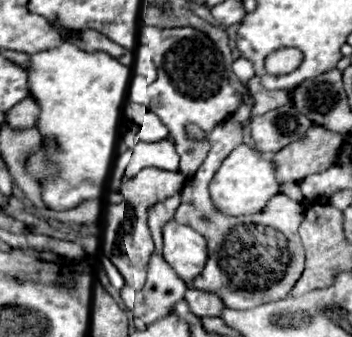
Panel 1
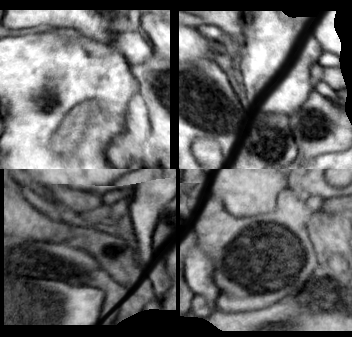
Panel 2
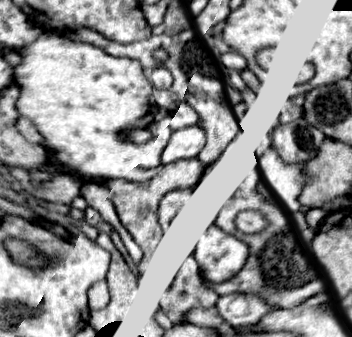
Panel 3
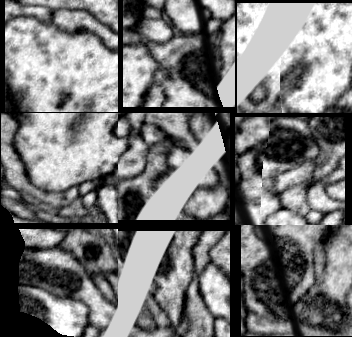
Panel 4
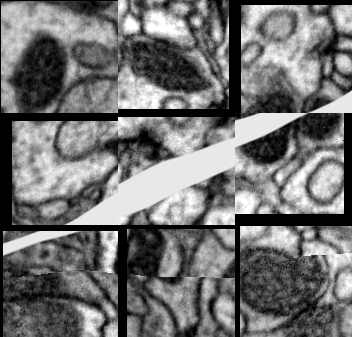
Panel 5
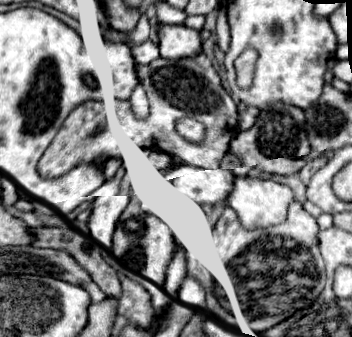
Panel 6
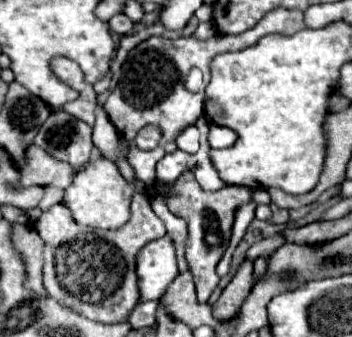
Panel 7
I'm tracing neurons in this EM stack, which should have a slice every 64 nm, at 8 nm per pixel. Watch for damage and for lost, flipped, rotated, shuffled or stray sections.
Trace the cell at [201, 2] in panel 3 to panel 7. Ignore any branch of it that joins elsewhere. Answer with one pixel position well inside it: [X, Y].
[133, 9]

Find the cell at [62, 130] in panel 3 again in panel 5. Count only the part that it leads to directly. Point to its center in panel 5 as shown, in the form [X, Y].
[24, 54]

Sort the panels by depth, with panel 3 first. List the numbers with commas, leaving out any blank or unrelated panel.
3, 1, 7, 4, 2, 6, 5

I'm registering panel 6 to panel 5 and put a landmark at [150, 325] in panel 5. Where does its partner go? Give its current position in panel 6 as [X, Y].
[126, 308]

